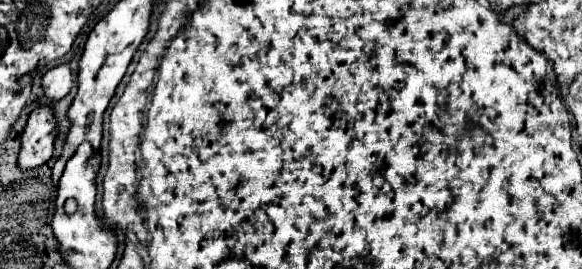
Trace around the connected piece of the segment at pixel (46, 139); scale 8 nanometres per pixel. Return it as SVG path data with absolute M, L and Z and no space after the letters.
M48 106L36 108L20 134L20 154L18 154L18 168L20 170L34 170L50 160L54 150L54 136L56 136L56 120Z

